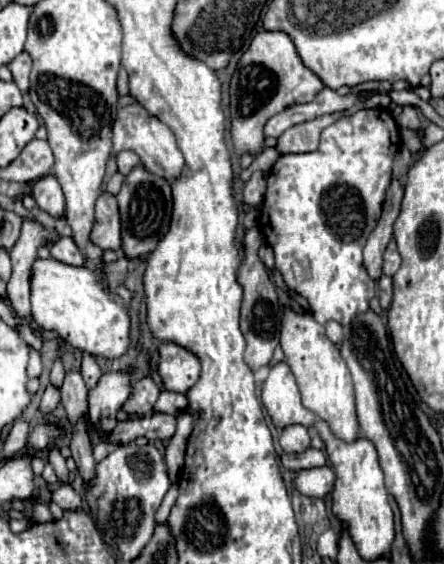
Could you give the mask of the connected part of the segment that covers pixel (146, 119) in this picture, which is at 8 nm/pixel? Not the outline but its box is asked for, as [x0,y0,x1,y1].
[114,95,184,179]

